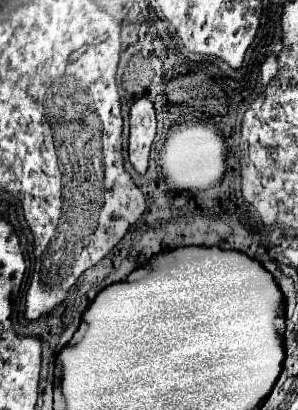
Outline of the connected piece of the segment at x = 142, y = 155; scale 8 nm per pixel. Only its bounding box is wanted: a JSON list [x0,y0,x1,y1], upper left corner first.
[129,98,155,172]

